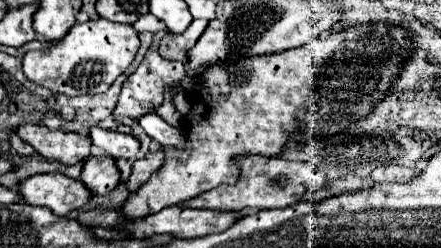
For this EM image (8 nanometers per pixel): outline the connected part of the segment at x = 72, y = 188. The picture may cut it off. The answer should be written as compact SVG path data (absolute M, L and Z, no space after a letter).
M35 174L17 186L17 194L25 204L47 206L57 216L67 216L73 210L79 210L89 200L89 190L81 180L67 178L63 174Z

